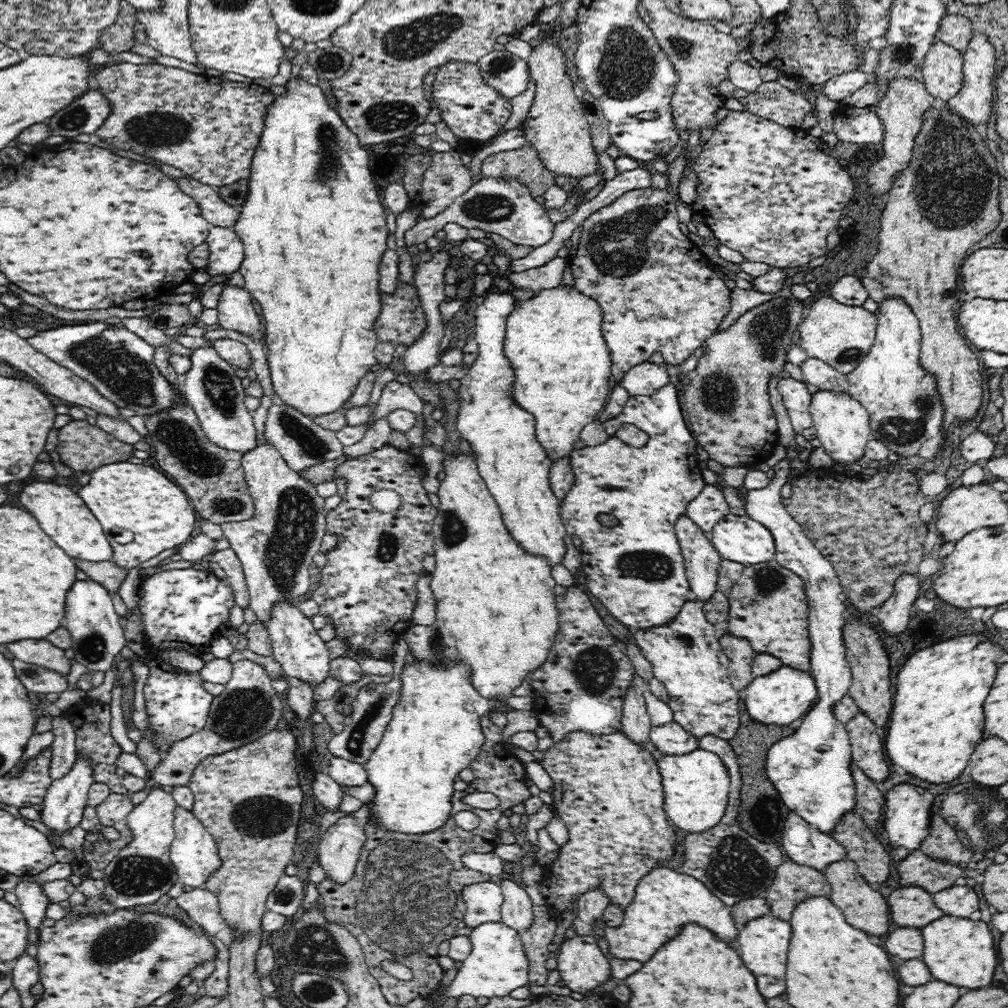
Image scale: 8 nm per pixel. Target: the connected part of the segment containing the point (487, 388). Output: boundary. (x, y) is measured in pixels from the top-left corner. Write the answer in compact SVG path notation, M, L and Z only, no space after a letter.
M496 250L492 268L504 277L493 277L484 302L475 309L472 335L478 344L478 357L468 367L467 375L461 378L457 390L457 430L468 441L478 472L496 499L512 539L528 553L548 559L552 566L562 562L566 552L564 537L568 533L561 520L558 497L550 487L549 472L553 461L536 439L535 417L524 411L513 398L514 367L504 355L507 318L516 304L516 298L509 291L517 289L505 276L513 273L510 262L512 258L506 252Z

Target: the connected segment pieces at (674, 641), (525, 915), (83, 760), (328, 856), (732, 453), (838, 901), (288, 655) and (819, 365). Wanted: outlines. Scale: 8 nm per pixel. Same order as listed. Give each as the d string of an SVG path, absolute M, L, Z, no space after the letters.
M694 599L688 600L680 608L680 612L671 621L655 627L636 629L632 631L632 638L642 650L644 657L653 667L653 676L664 683L668 692L669 707L673 712L673 720L680 723L688 733L696 735L696 739L706 735L730 740L740 726L741 711L739 696L729 680L729 658L724 654L716 634L716 626L706 619L700 604Z
M502 880L503 893L501 922L517 932L524 932L532 926L533 903L525 888L514 880Z
M76 754L76 762L74 762L72 770L62 778L51 781L46 796L43 798L42 810L39 811L40 816L37 823L44 831L51 830L60 837L64 832L79 826L87 805L91 784L95 783L92 773L89 758L83 754Z
M339 818L320 836L318 862L326 878L337 884L346 884L354 876L359 854L366 842L365 829L356 824L356 818Z
M776 297L754 307L737 318L728 328L721 328L703 342L703 353L694 370L687 371L688 384L684 390L684 416L690 421L690 431L704 450L726 467L754 467L765 461L774 461L780 454L779 429L773 410L768 384L772 376L781 376L788 351L796 341L798 325L807 308L802 301Z
M844 858L839 861L832 861L824 873L831 887L830 901L842 910L848 924L868 932L868 934L884 934L888 930L890 918L888 918L888 904L882 898L881 892L876 887L871 886L871 881L867 881L859 874L859 870L854 861Z
M282 600L272 606L272 614L266 627L272 643L272 658L282 666L286 676L308 681L312 683L314 690L319 688L321 682L329 675L331 660L326 642L318 635L311 619L304 616L296 604Z
M808 357L799 367L806 383L822 391L847 393L849 383L846 375L838 373L836 369L822 360Z

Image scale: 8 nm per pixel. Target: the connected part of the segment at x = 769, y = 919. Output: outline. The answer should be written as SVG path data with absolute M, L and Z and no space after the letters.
M771 913L756 917L754 920L750 919L734 942L740 952L740 958L744 960L744 964L748 964L750 972L756 976L758 988L764 998L778 996L786 990L786 958L790 942L791 925Z

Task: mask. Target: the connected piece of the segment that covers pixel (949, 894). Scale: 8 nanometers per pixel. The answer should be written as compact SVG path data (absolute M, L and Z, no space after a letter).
M952 886L934 894L934 902L944 914L968 918L978 910L978 894L970 886Z

